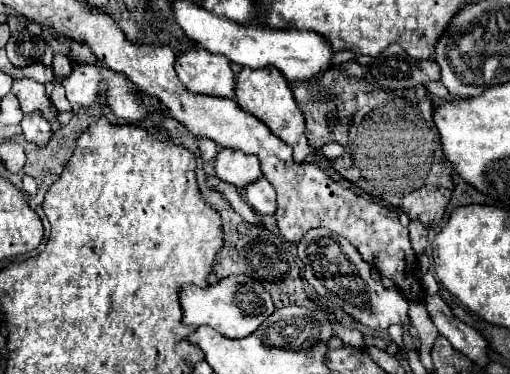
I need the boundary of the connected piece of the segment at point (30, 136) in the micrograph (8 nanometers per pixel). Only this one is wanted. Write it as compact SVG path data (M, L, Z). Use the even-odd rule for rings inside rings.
M28 114L22 118L20 122L22 130L24 130L24 138L36 146L46 146L52 138L52 130L50 124L40 116L40 114Z

